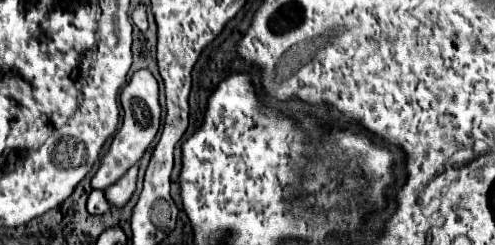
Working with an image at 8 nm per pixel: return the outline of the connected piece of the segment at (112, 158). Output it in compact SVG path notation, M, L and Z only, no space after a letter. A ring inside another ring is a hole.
M139 69L131 75L131 81L121 91L121 107L123 107L123 123L119 131L113 135L113 141L107 153L101 157L99 169L91 179L93 189L107 189L113 185L133 163L141 159L149 143L155 139L161 125L161 107L159 107L159 89L155 77L147 69Z

